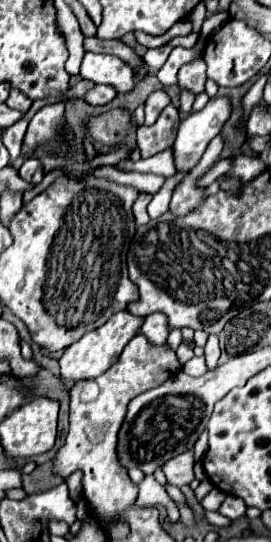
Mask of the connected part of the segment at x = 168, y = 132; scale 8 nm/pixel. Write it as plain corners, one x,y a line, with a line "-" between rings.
169,104
161,116
157,118
157,122
153,126
139,126
137,130
137,146
141,148
141,156
153,156
155,152
161,152
165,148
169,148
175,140
175,132
177,132
177,122
179,120
179,110

